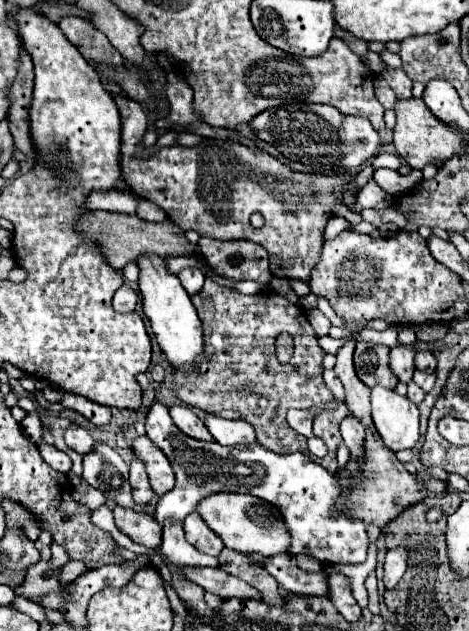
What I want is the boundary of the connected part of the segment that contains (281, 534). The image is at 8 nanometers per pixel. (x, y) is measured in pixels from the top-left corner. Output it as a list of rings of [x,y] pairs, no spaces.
[[[221,492],[219,496],[207,496],[205,500],[201,500],[197,512],[209,524],[209,528],[223,540],[223,544],[231,550],[243,554],[257,552],[261,556],[275,556],[275,554],[289,552],[291,536],[287,532],[281,512],[257,496]]]

